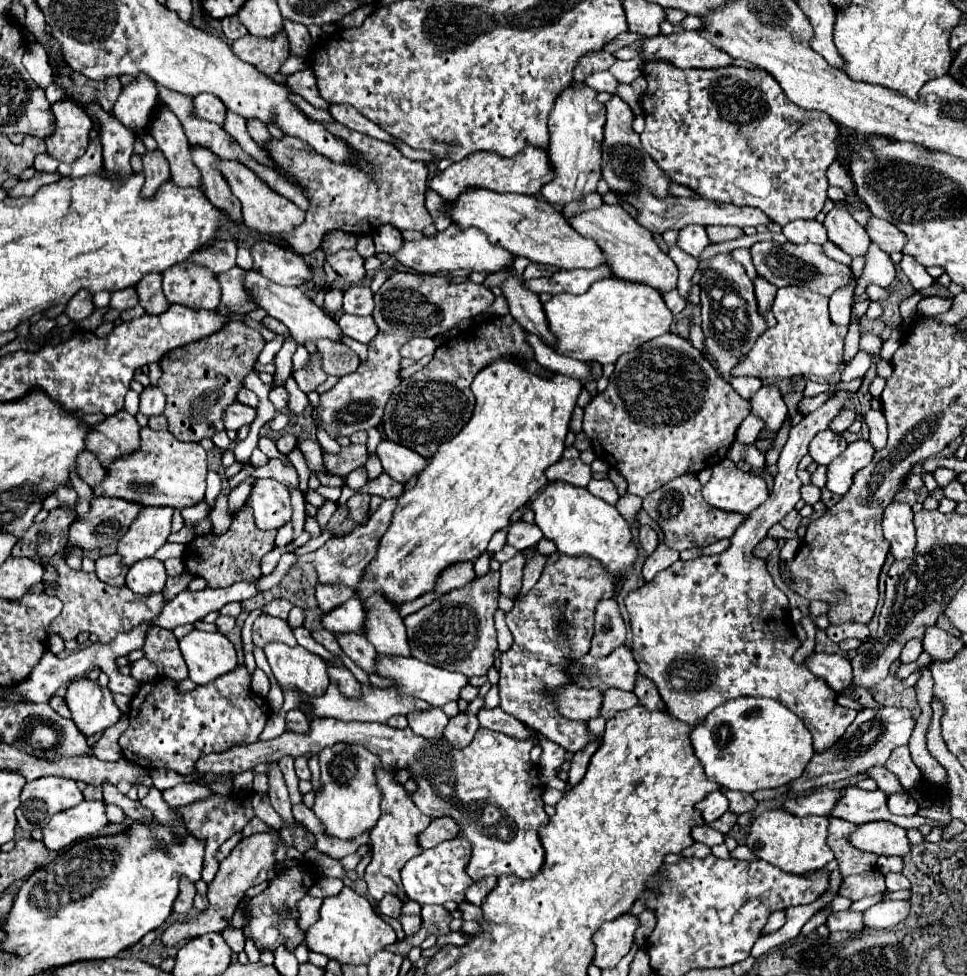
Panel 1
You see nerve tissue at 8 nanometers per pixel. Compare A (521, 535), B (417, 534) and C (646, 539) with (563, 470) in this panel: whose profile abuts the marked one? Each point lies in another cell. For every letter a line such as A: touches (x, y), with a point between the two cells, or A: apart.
A: apart
B: touches (550, 466)
C: apart

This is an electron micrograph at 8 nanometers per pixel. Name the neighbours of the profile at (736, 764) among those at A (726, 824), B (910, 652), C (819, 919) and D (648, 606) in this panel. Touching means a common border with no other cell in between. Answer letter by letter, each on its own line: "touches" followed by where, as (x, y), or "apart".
A: apart
B: apart
C: apart
D: touches (775, 700)

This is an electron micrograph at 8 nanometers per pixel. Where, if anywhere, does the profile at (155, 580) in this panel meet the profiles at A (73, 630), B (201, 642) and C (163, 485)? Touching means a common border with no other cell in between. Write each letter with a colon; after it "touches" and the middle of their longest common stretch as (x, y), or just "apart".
A: touches (139, 593)
B: apart
C: apart

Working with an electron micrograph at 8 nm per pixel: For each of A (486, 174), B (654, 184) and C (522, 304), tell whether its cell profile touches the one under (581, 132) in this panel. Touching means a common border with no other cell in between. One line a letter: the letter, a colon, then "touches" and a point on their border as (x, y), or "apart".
A: touches (553, 170)
B: touches (602, 142)
C: apart

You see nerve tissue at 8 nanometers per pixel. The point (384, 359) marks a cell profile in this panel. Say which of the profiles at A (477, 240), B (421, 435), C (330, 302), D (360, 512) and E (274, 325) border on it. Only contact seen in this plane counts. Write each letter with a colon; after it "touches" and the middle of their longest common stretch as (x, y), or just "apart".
A: touches (424, 273)
B: touches (387, 402)
C: apart
D: apart
E: apart

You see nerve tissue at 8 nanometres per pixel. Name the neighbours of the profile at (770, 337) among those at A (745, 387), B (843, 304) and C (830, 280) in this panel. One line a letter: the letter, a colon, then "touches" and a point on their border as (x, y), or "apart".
A: touches (749, 376)
B: touches (831, 318)
C: touches (805, 287)

